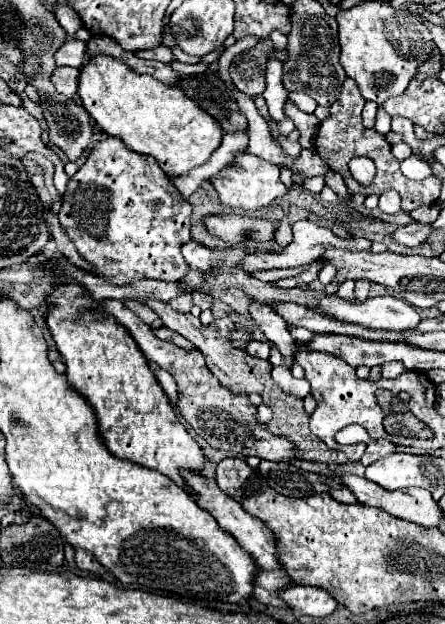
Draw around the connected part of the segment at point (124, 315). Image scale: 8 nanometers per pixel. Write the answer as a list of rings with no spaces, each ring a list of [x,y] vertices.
[[[105,300],[101,304],[103,310],[117,318],[121,326],[129,330],[129,334],[137,340],[139,348],[143,350],[147,360],[153,360],[157,366],[165,368],[177,382],[179,398],[177,398],[177,412],[185,418],[185,422],[191,426],[191,430],[201,436],[209,446],[217,450],[231,450],[243,456],[257,456],[261,460],[269,462],[293,462],[299,458],[293,442],[285,436],[271,434],[265,424],[257,422],[257,408],[249,402],[245,394],[233,394],[229,388],[225,388],[213,372],[205,366],[203,354],[199,350],[185,350],[175,346],[173,342],[163,342],[159,338],[153,338],[151,328],[141,322],[123,302],[119,300]]]

